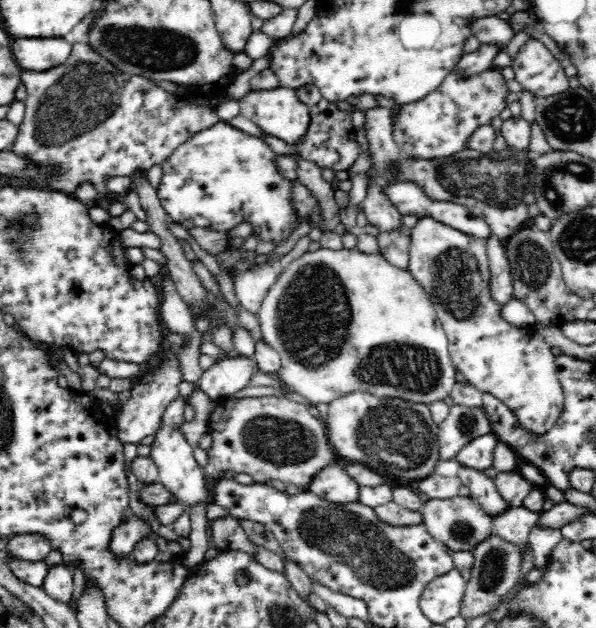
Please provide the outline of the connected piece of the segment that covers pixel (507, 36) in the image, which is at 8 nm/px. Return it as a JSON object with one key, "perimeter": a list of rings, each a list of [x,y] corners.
{"perimeter":[[[495,16],[475,20],[471,29],[482,45],[488,44],[498,48],[498,50],[506,49],[511,44],[511,40],[518,34],[517,29],[513,29],[504,19]]]}

